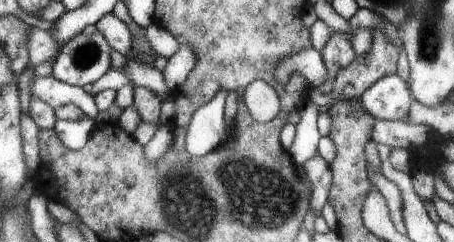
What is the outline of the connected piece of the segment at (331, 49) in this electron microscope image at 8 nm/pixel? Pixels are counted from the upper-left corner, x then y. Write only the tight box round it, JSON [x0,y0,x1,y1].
[311,33,357,93]

